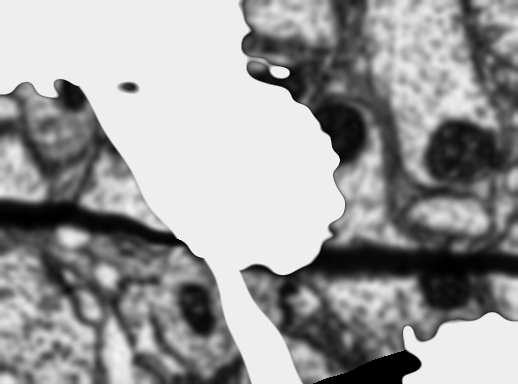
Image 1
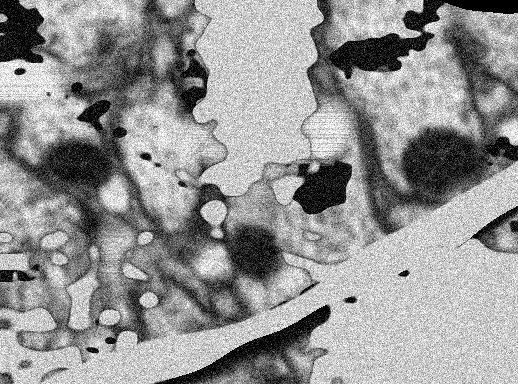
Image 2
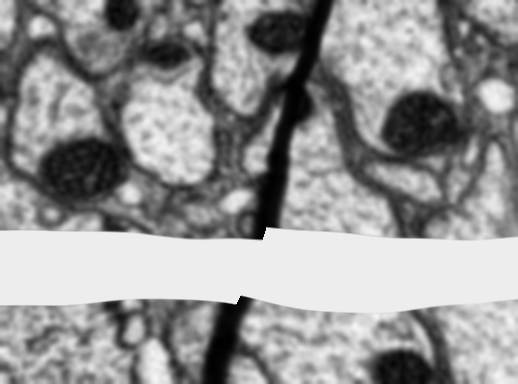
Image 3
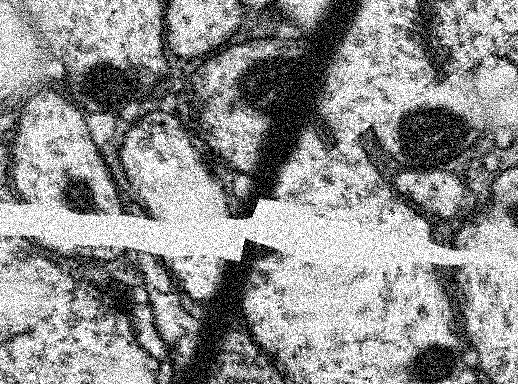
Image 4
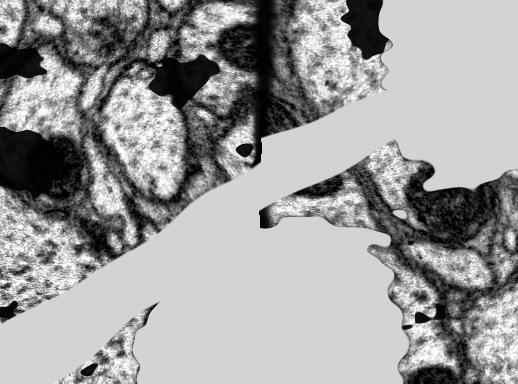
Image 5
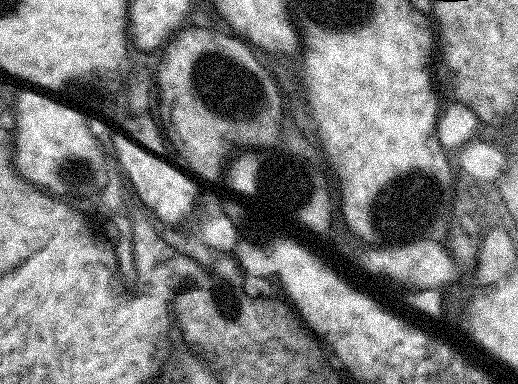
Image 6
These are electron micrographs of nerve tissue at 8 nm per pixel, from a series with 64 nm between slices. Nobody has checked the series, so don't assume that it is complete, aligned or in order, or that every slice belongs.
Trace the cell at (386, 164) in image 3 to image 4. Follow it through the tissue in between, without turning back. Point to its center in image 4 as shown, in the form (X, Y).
(439, 192)

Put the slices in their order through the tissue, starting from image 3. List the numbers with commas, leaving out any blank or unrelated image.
3, 1, 2, 5, 6, 4

